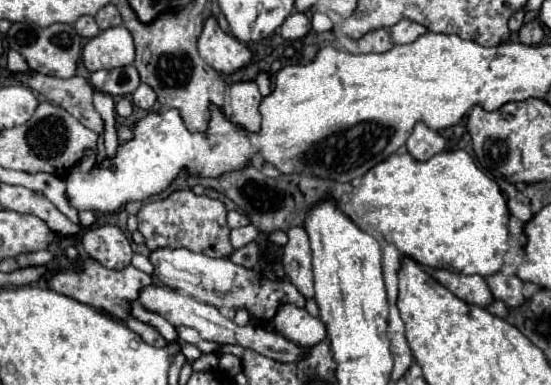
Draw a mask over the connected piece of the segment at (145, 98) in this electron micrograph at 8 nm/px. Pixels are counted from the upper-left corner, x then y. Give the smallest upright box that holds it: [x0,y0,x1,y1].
[132,83,156,111]

